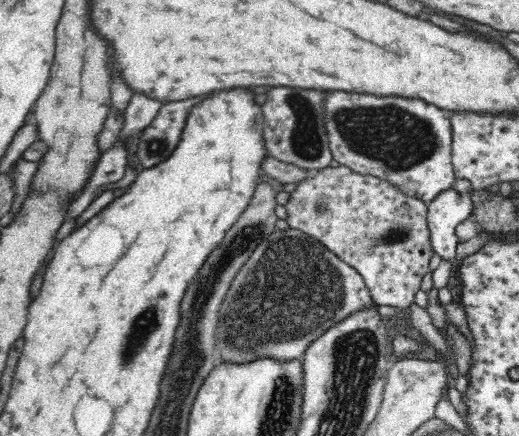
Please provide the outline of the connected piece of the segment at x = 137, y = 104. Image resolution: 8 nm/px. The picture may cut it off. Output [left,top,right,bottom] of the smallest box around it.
[121,92,164,136]

